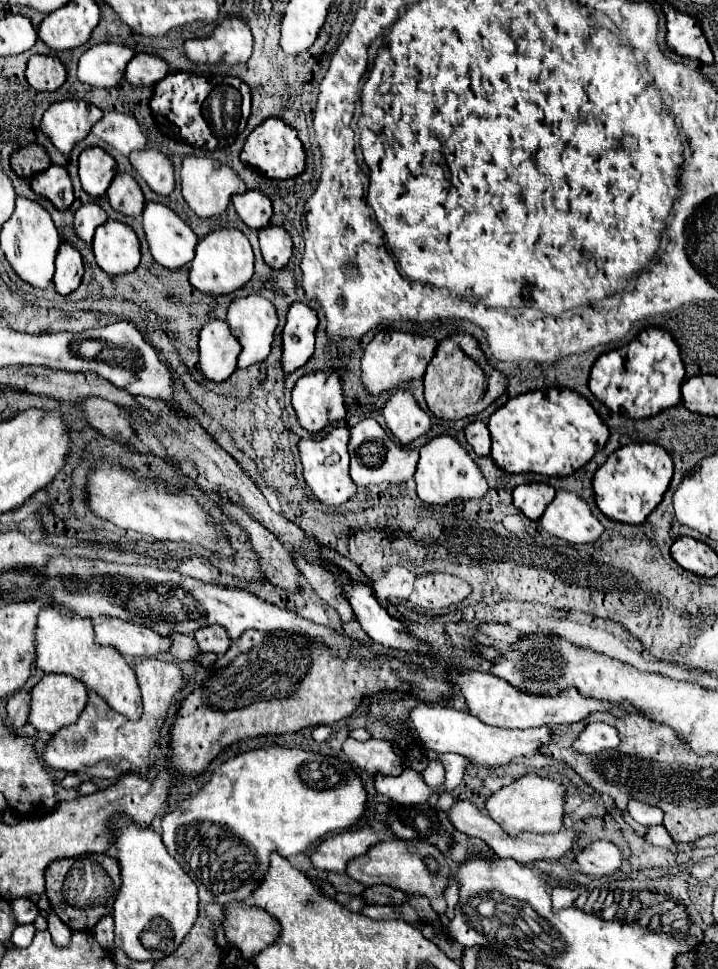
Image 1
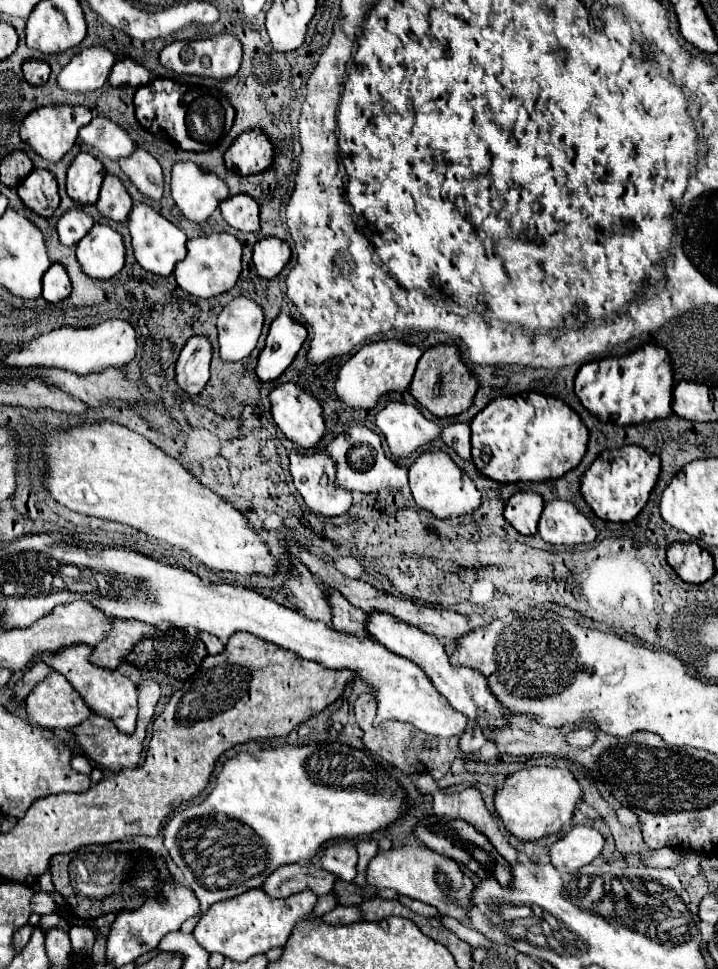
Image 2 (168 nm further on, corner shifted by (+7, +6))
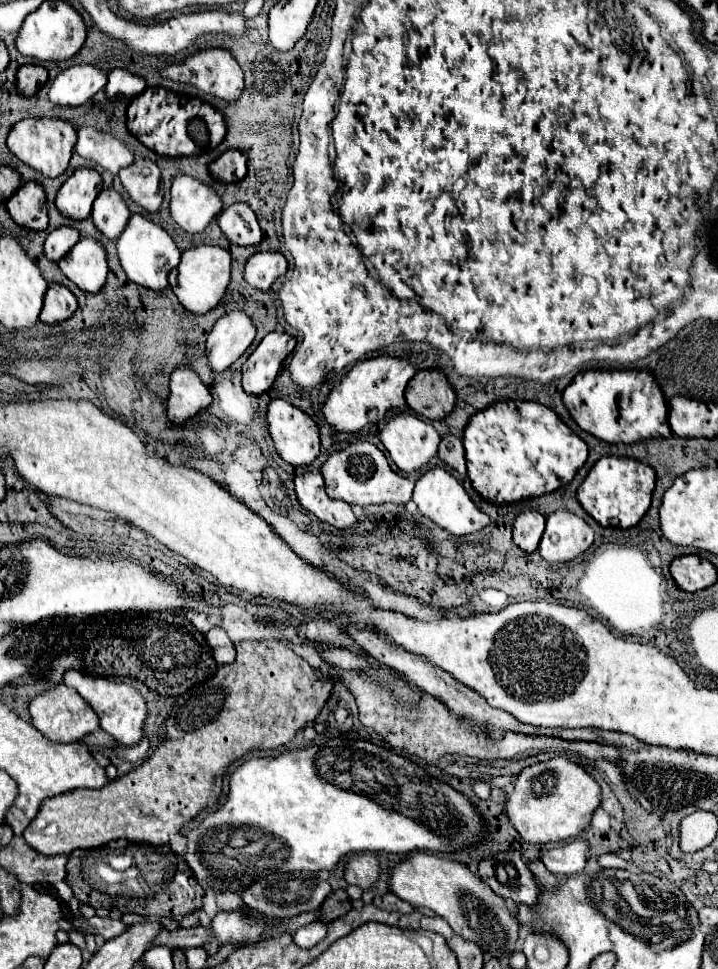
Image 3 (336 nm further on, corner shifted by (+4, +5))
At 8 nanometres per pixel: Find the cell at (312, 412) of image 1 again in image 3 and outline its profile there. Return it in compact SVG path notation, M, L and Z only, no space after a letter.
M273 400L267 410L269 434L277 454L291 466L307 466L319 456L319 428L299 408Z

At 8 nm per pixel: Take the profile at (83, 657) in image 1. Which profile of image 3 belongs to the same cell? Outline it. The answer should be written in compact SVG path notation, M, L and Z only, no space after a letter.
M67 670L65 680L67 686L75 688L99 714L101 728L111 734L121 746L135 746L145 736L145 720L147 720L147 704L145 698L129 684L105 680L101 676L85 676L79 670Z

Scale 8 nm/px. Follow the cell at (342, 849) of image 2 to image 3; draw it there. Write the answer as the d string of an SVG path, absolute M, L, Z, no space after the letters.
M355 854L347 862L347 870L345 870L347 884L359 886L363 892L373 890L379 876L381 876L381 866L375 854Z

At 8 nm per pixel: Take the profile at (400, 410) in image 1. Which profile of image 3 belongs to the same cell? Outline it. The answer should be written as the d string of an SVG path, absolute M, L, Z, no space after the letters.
M413 414L395 416L381 430L379 438L401 472L421 470L437 456L437 446L441 442L435 428Z

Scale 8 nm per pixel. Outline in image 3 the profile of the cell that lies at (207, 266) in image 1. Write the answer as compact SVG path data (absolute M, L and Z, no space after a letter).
M199 246L199 248L185 250L181 254L179 266L169 274L169 286L175 292L179 304L187 312L205 314L221 302L221 298L227 290L229 278L231 278L231 256L229 256L229 252L219 248L219 246Z

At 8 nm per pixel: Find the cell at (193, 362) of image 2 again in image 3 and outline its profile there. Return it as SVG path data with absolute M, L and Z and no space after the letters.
M181 366L171 376L171 396L167 402L167 416L173 426L181 428L201 410L211 404L211 394L199 376L189 368Z

